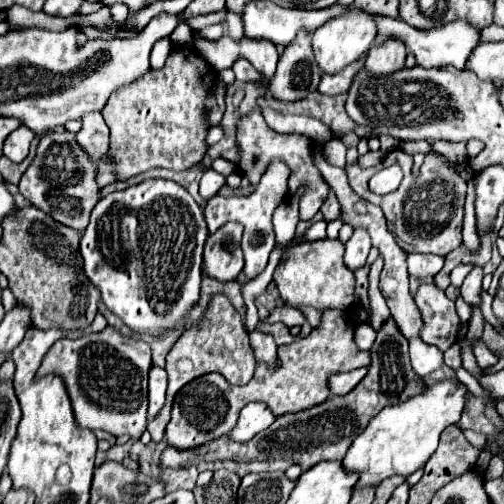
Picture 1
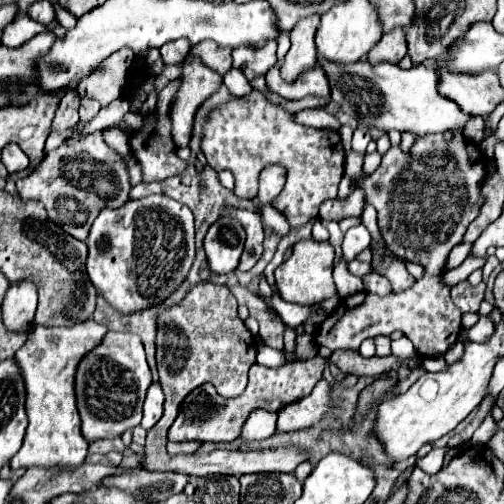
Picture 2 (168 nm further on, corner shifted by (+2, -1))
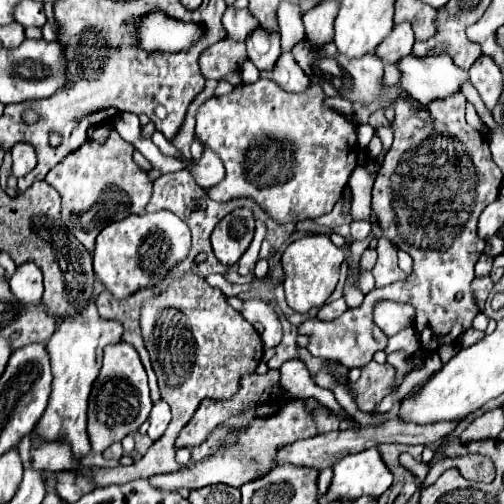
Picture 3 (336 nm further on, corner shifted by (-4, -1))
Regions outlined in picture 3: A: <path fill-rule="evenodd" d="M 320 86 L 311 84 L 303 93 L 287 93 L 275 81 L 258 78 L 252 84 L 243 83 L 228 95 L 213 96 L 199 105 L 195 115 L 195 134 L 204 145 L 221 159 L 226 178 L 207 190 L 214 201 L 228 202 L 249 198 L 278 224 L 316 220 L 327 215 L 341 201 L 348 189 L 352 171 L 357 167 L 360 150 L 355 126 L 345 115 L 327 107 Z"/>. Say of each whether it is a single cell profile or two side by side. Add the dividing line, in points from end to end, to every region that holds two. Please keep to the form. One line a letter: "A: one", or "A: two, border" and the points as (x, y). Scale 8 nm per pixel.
A: one

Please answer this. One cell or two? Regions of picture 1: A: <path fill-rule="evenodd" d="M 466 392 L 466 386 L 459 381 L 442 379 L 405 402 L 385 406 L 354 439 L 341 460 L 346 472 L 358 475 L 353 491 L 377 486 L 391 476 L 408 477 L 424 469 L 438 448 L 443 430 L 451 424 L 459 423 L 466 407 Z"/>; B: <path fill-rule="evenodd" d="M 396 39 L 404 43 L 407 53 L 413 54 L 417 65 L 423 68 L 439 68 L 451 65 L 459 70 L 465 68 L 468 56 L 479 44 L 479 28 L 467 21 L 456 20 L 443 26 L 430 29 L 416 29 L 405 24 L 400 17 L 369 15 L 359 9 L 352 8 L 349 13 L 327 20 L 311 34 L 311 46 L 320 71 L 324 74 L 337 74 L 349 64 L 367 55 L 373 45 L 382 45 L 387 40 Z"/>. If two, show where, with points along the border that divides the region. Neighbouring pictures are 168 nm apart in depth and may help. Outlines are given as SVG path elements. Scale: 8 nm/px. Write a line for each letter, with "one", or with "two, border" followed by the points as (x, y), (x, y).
A: one
B: two, border (371, 15), (376, 27), (375, 36), (372, 40), (373, 44)

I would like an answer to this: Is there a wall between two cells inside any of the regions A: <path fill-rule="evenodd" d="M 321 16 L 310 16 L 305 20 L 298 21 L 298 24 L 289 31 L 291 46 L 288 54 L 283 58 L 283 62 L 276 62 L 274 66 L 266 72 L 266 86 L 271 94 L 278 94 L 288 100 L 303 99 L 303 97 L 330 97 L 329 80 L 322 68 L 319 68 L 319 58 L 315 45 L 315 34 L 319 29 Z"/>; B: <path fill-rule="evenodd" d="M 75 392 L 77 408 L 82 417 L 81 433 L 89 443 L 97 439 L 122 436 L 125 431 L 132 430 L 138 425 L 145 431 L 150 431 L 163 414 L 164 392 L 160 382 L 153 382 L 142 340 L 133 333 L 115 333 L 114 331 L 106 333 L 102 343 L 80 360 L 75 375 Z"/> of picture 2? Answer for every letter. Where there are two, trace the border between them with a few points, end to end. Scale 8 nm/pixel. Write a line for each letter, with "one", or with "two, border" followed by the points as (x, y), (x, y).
A: two, border (281, 63), (280, 75), (286, 80), (293, 80), (302, 72), (317, 65)
B: two, border (153, 382), (149, 385), (142, 403), (140, 424)

